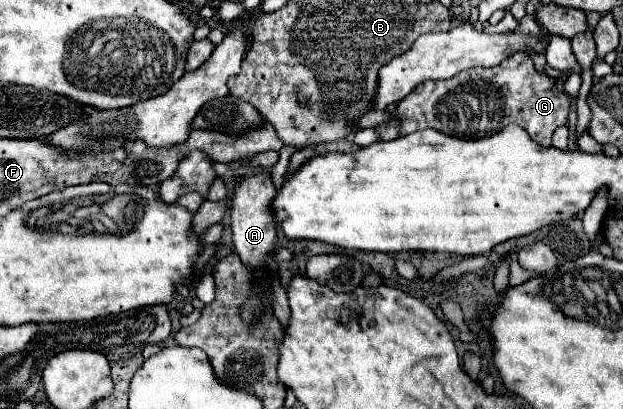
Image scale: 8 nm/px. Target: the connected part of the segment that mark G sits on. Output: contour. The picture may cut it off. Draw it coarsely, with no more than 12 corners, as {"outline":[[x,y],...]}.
{"outline":[[524,53],[424,81],[398,103],[400,135],[482,139],[510,123],[550,147],[568,75]]}

